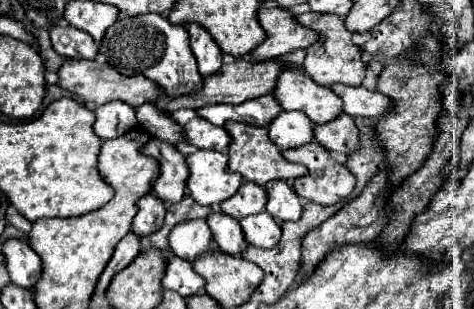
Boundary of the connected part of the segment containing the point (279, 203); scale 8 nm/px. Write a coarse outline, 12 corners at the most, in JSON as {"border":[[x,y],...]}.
{"border":[[285,181],[267,183],[267,213],[299,221],[303,205]]}

